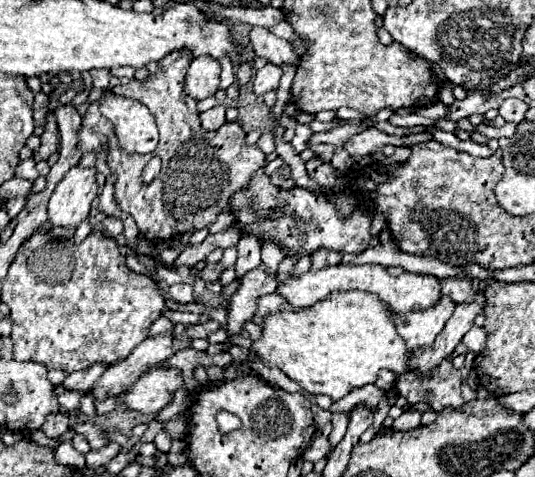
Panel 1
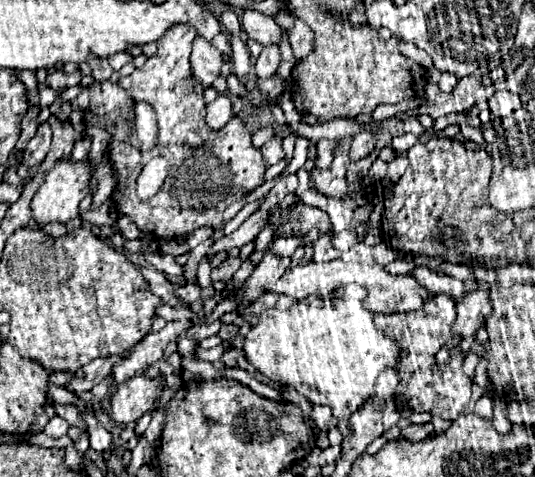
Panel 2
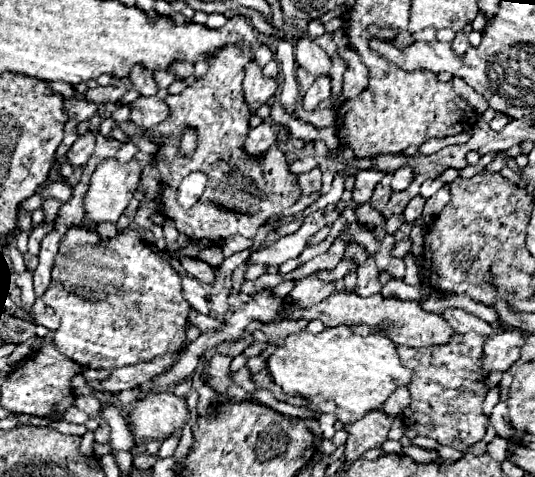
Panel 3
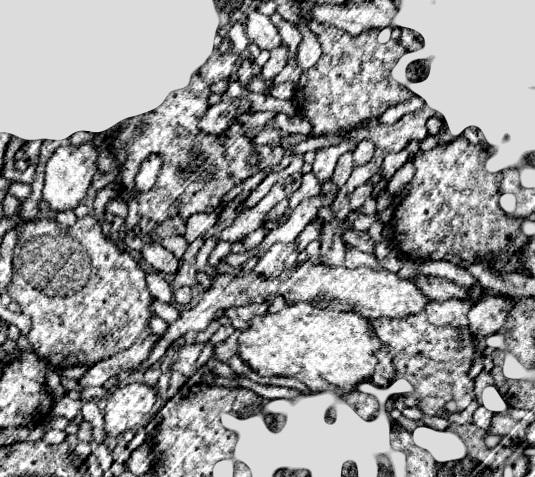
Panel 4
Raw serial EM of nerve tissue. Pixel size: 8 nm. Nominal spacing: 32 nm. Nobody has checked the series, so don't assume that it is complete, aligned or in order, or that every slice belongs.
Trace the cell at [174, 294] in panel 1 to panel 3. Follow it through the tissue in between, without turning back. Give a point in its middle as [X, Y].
[218, 305]

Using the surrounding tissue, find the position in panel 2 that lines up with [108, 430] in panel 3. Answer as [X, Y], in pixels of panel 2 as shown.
[86, 432]

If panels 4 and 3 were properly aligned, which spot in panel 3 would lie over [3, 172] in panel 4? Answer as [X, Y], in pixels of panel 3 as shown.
[49, 173]

